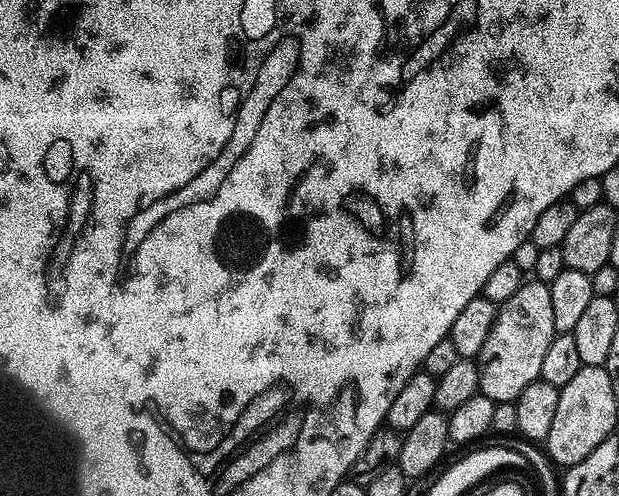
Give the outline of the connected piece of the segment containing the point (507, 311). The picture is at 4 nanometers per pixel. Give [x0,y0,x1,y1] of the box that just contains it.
[479,281,556,404]

